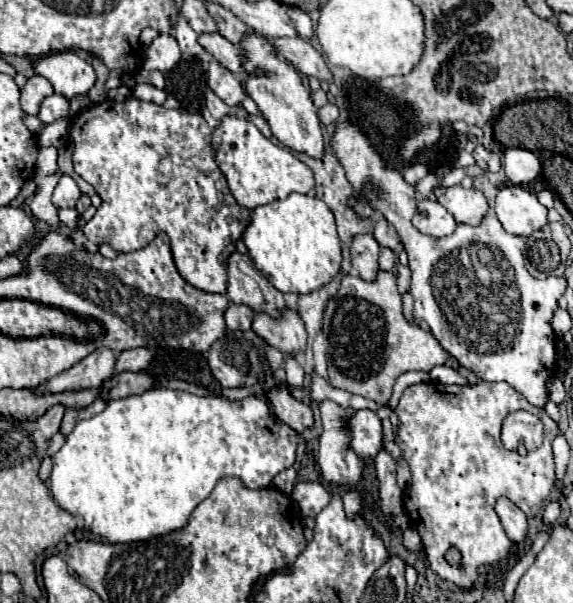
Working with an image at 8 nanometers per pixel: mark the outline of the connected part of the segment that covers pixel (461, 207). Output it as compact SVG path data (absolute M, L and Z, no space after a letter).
M447 187L445 193L439 195L439 203L453 215L457 223L479 225L487 213L487 201L477 189Z

